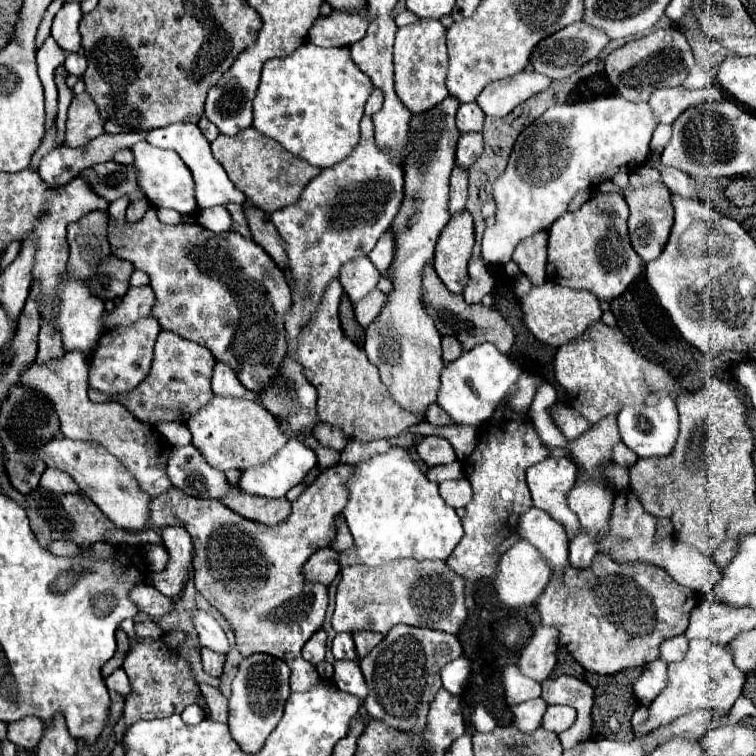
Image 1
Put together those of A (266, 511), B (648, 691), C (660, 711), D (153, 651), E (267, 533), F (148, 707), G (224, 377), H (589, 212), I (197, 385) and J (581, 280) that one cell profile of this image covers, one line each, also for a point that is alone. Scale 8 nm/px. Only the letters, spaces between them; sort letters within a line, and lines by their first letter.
A
B
C
D F
E
G
H J
I

